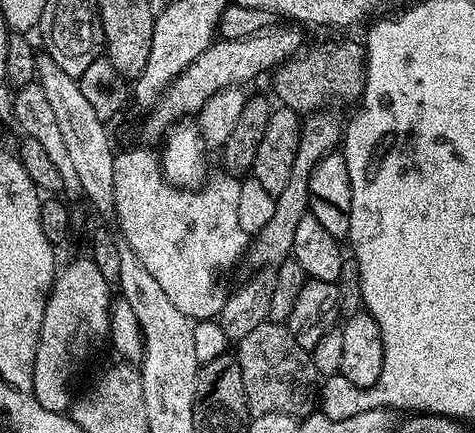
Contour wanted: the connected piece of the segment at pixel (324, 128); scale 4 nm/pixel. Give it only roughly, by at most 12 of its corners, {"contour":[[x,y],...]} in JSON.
{"contour":[[334,112],[305,115],[292,176],[274,215],[248,247],[254,268],[294,253],[296,224],[310,205],[308,180],[339,149]]}

